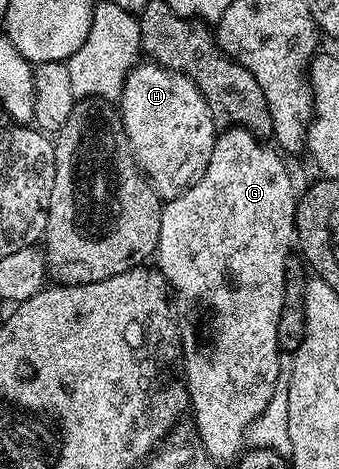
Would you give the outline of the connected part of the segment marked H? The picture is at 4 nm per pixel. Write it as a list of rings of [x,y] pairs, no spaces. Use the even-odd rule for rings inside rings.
[[[139,62],[124,81],[120,114],[130,148],[134,150],[134,160],[163,200],[174,199],[181,191],[185,191],[208,165],[216,138],[216,117],[208,109],[208,101],[204,101],[200,89],[196,89],[188,77],[164,69],[159,63]]]

